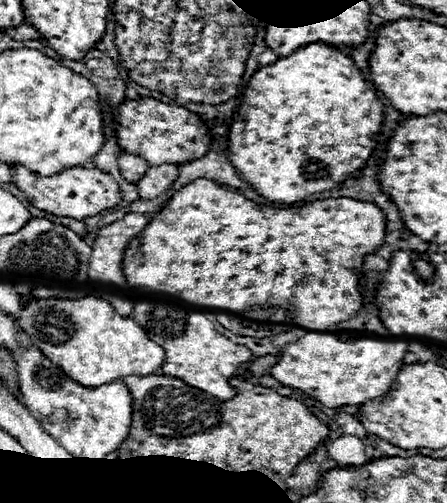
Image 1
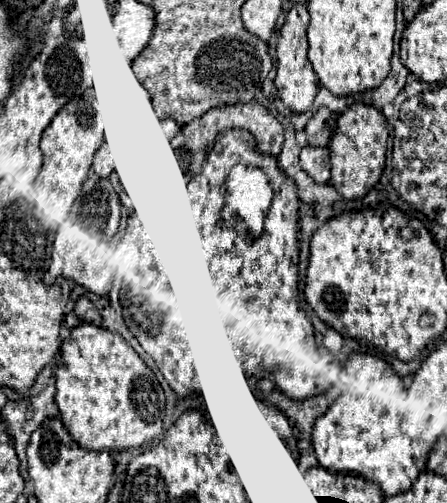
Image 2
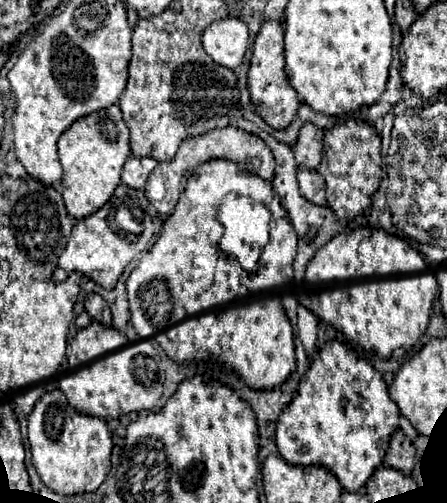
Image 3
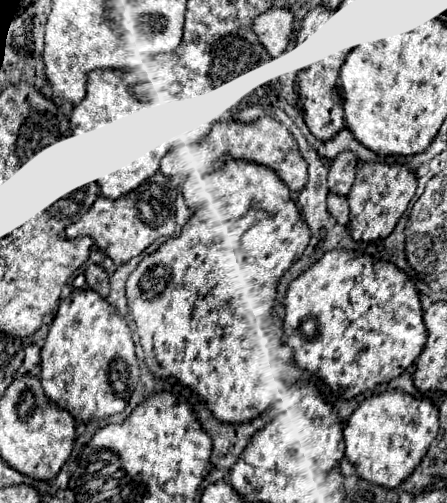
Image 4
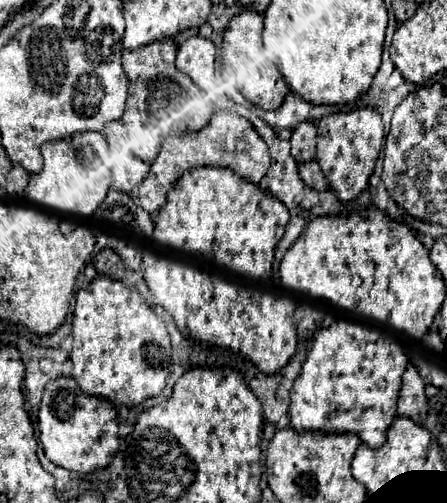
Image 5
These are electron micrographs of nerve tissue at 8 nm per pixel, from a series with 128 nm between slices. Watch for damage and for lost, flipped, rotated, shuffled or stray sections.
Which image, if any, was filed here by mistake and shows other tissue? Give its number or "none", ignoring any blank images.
none

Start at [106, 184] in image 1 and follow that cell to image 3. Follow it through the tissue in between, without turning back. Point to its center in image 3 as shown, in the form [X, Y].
[275, 101]

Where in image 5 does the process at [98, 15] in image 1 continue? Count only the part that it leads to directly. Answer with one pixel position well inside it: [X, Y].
[442, 34]

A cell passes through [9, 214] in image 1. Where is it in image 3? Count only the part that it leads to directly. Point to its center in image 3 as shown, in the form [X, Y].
[225, 41]

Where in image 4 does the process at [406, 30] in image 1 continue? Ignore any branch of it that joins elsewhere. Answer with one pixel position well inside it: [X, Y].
[387, 434]

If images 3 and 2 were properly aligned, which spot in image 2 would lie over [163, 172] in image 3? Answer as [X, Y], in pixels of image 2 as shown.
[180, 142]

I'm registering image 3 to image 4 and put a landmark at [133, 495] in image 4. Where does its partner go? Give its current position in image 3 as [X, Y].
[184, 474]

